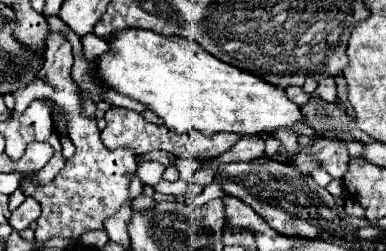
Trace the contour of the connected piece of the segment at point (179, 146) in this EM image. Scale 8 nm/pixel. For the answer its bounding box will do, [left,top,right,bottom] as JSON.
[100,107,240,161]

